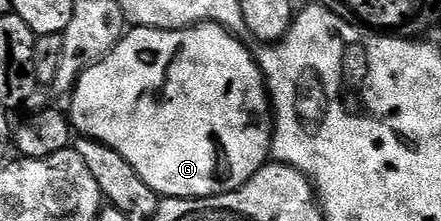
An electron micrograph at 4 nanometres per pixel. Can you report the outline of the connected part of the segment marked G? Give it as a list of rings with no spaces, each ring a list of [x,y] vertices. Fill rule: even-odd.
[[[205,21],[202,25],[188,25],[185,29],[141,29],[132,28],[124,32],[123,37],[111,52],[103,56],[103,60],[89,66],[79,77],[73,92],[70,94],[71,109],[69,120],[76,130],[84,137],[92,137],[109,147],[113,147],[153,187],[160,198],[168,197],[216,197],[222,193],[232,193],[241,188],[246,181],[253,179],[261,167],[268,164],[271,157],[271,135],[273,132],[273,110],[271,98],[267,96],[267,84],[263,82],[263,73],[254,52],[250,53],[239,42],[240,38],[214,21]]]

